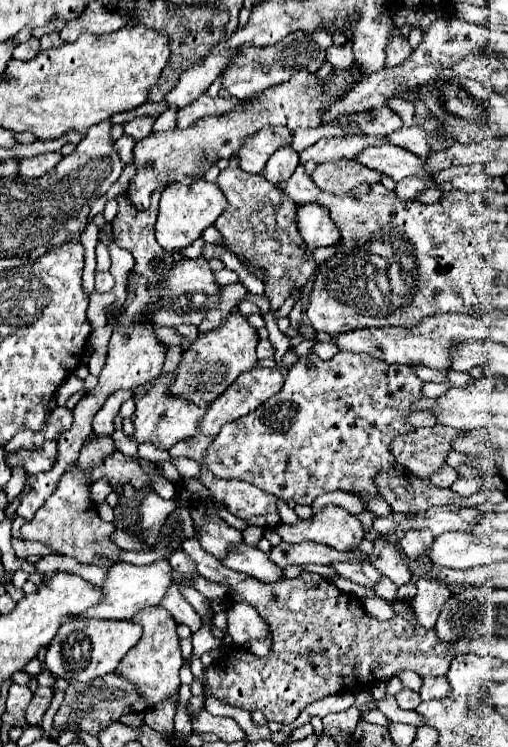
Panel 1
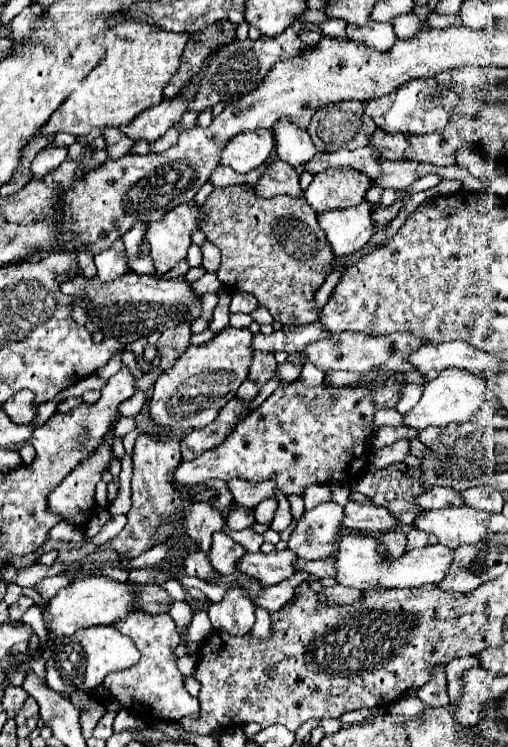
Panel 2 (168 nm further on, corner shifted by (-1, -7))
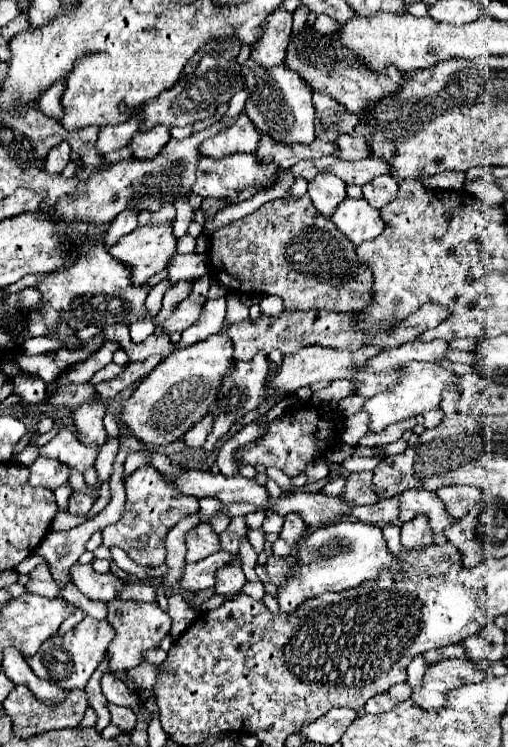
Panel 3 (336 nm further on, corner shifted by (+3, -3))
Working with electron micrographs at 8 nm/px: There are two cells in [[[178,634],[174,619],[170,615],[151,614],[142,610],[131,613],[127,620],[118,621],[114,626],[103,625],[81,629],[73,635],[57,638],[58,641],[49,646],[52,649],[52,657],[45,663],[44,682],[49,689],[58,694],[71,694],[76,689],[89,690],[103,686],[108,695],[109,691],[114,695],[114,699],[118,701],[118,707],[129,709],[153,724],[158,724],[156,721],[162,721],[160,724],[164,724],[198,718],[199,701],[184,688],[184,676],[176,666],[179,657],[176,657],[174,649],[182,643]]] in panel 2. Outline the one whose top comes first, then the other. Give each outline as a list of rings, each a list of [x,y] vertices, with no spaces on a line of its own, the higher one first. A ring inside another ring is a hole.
[[[139,610],[131,613],[127,620],[118,621],[113,627],[130,637],[141,654],[137,663],[129,669],[111,673],[103,679],[101,686],[108,695],[109,691],[114,695],[118,707],[129,709],[153,724],[158,724],[156,721],[162,721],[160,724],[164,724],[198,718],[199,701],[184,688],[184,676],[176,666],[179,657],[176,657],[174,649],[182,643],[182,639],[177,633],[174,619],[167,613],[151,614]]]
[[[112,625],[87,627],[57,639],[49,646],[52,657],[45,663],[44,682],[58,694],[71,694],[76,689],[89,690],[101,686],[107,675],[129,669],[141,657],[132,639]]]

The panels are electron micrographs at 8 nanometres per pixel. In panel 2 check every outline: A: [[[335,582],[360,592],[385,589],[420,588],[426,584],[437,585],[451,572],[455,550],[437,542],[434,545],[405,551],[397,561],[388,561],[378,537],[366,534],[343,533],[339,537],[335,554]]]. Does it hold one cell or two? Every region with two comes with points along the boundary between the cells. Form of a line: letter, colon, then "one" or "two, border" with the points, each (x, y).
A: one

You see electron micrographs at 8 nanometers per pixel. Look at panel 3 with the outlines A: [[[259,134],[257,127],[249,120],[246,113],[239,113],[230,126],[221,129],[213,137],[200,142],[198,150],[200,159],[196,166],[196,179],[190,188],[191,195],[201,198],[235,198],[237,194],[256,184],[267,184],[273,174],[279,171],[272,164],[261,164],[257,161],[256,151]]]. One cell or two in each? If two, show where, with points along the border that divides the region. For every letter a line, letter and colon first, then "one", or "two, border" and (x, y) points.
A: two, border (253, 152), (241, 151), (220, 157), (201, 156)

